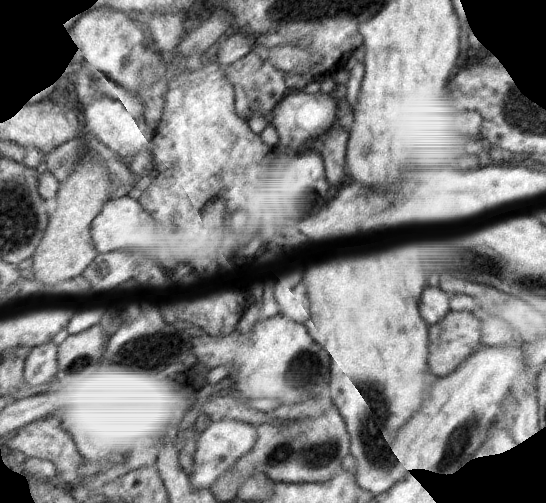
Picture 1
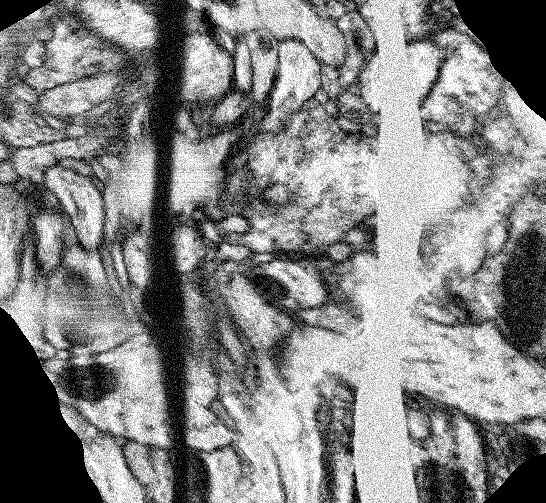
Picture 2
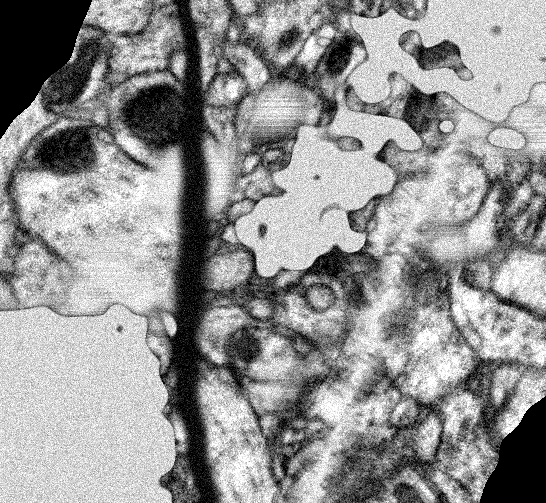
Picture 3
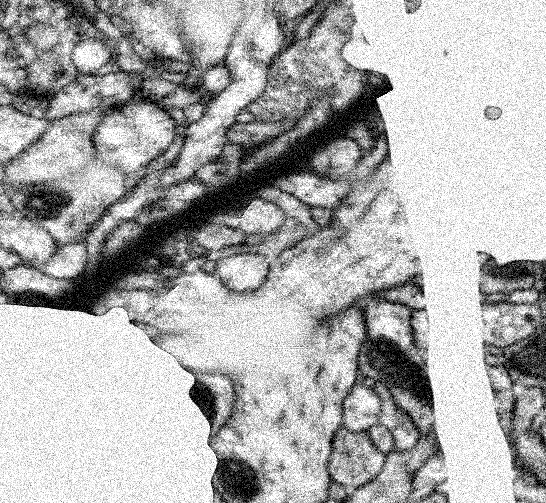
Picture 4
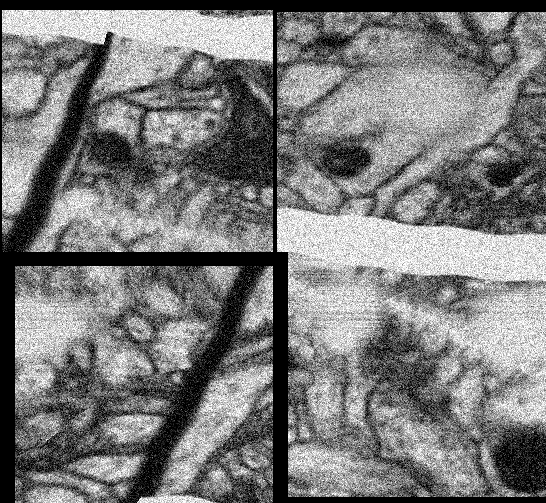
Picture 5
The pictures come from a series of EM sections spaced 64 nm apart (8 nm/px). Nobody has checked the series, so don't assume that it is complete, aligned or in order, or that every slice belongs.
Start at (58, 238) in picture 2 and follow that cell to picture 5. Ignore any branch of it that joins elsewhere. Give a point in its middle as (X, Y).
(462, 401)

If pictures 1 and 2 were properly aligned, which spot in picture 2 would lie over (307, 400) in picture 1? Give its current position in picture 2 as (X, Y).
(130, 313)

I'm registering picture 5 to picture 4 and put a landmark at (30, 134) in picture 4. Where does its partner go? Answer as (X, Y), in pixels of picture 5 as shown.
(326, 83)

